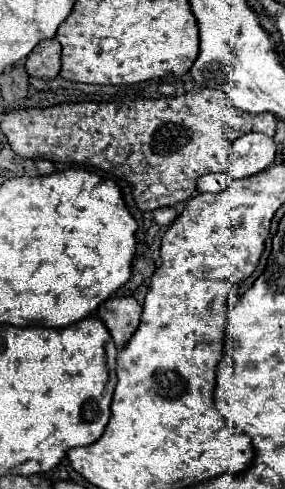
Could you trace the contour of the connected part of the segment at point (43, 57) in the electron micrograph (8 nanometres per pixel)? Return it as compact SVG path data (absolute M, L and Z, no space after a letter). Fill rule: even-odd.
M56 39L42 41L28 57L26 71L32 77L54 79L60 73L60 47Z

